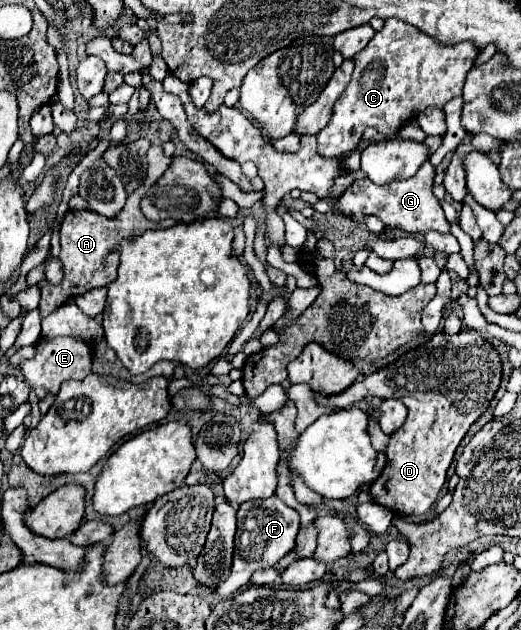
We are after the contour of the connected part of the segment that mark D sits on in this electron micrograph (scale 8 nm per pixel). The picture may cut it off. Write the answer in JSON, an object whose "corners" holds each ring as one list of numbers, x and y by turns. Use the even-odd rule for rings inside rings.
{"corners":[[439,329,431,341,423,343,417,349,407,351,405,355,401,355,395,363,387,365,385,369,379,369,373,375,369,375,361,381,355,381,343,393,315,395,315,401,319,405,329,405,329,407,335,405,335,407,345,409,351,403,361,401,367,395,375,395,381,399,395,397,407,405,407,409,409,409,407,421,397,433,393,433,389,437,389,445,385,451,387,465,385,465,383,473,379,475,379,479,371,485,371,499,377,505,387,507,395,515,409,519,409,517,425,515,431,509,431,505,435,503,435,499,447,479,447,469,453,461,457,445,461,443,461,439,465,437,469,427,479,419,479,415,489,407,489,401,493,399,493,395,499,387,499,381,501,381,501,361,489,341,485,341,479,333,471,333,471,331,461,331,453,337,447,337]]}

